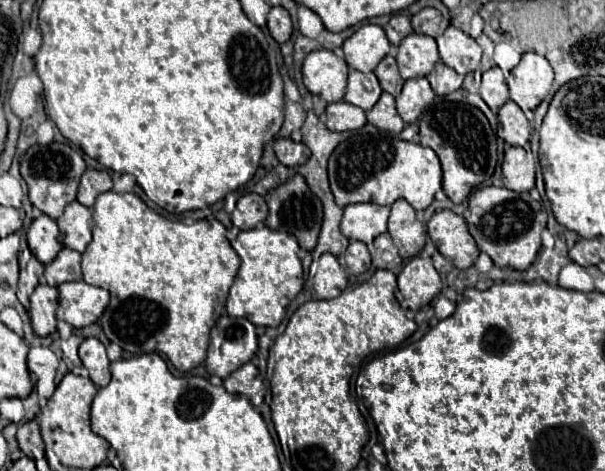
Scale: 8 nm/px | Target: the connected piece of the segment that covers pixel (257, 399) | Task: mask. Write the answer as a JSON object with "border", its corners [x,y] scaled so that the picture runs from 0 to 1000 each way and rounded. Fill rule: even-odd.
{"border":[[[408,769],[405,777],[398,777],[385,794],[379,794],[369,807],[369,820],[382,837],[402,837],[402,841],[408,841],[418,862],[431,862],[436,854],[438,817],[435,803],[431,803],[425,777],[415,773],[415,769]]]}

